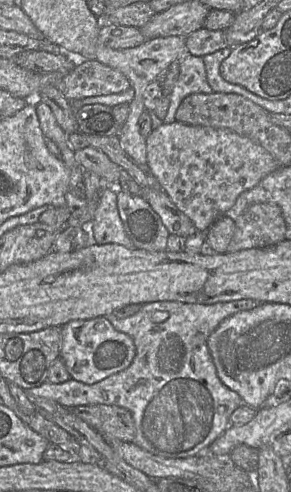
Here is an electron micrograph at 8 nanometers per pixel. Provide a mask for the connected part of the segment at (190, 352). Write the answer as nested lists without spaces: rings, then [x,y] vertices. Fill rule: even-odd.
[[[250,299],[215,304],[156,301],[142,304],[139,311],[130,317],[119,319],[113,314],[106,315],[114,329],[133,339],[136,354],[129,367],[94,384],[85,384],[72,378],[63,383],[46,381],[38,387],[27,389],[26,394],[30,398],[54,400],[67,408],[95,404],[125,408],[131,413],[135,423],[133,443],[142,449],[166,458],[186,458],[202,454],[229,427],[230,416],[243,404],[241,397],[227,388],[217,376],[208,349],[208,338],[225,319],[238,312],[251,310],[259,304],[258,301]],[[156,312],[165,313],[161,322],[152,320]]]

